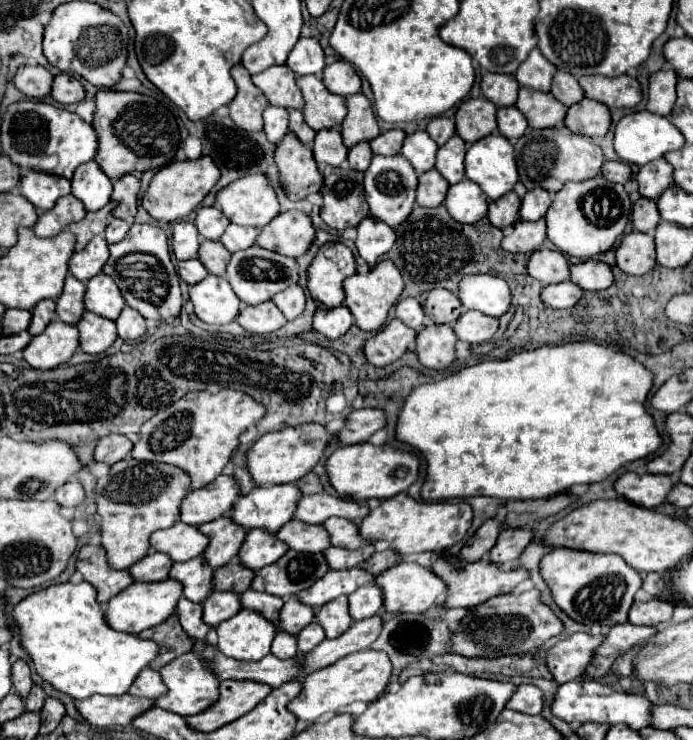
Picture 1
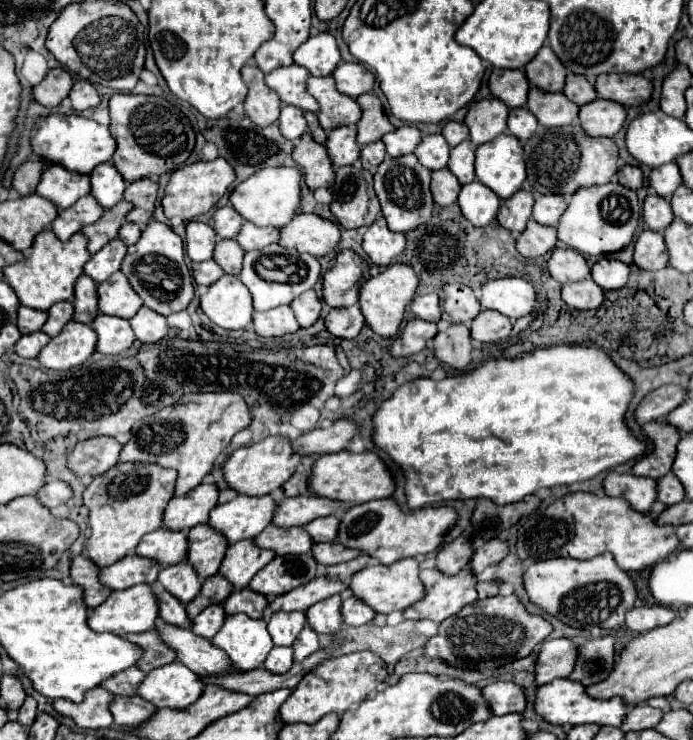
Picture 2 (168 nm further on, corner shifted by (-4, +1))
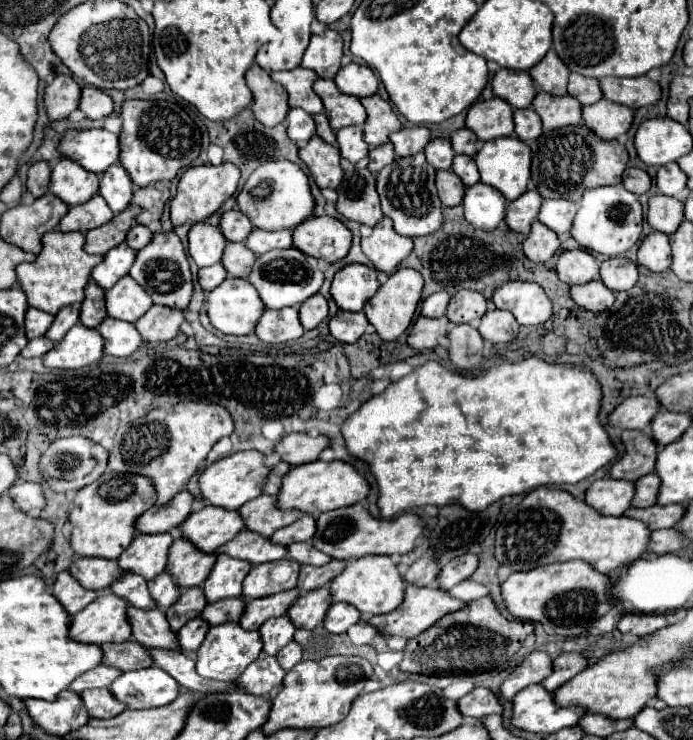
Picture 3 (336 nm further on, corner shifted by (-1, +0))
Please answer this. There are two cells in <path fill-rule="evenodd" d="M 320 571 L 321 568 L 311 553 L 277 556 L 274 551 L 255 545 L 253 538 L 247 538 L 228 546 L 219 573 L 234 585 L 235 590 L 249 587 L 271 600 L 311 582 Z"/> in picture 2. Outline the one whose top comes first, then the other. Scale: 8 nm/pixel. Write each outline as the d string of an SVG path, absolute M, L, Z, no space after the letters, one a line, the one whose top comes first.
M253 538L228 546L219 573L234 585L235 590L249 587L250 580L264 566L270 564L277 554L255 545Z
M311 553L276 556L250 580L249 588L271 600L311 582L320 571Z

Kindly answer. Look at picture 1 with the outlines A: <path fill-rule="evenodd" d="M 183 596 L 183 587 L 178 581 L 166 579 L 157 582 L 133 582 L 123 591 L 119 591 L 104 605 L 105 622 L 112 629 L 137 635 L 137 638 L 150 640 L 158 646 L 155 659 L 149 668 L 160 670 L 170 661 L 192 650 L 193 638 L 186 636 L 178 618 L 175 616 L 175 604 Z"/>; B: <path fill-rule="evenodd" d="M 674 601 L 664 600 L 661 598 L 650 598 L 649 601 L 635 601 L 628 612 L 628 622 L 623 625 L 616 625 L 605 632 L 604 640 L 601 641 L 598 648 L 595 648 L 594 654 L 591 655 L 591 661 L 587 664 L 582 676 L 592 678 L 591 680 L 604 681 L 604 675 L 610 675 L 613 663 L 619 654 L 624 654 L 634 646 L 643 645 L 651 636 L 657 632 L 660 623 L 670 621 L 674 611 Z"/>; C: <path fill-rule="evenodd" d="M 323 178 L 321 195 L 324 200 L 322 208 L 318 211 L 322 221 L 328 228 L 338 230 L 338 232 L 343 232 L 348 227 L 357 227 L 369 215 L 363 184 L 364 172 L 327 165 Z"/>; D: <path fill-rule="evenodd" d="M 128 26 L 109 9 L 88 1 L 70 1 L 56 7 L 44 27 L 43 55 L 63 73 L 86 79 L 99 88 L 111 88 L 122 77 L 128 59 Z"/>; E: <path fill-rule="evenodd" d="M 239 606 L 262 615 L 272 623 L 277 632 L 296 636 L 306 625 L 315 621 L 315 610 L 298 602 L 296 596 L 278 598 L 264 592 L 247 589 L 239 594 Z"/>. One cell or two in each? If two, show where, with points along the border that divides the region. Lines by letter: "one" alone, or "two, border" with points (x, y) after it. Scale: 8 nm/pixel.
A: two, border (174, 614), (172, 613), (162, 622), (145, 628), (136, 634)
B: two, border (628, 622), (642, 625), (656, 628)
C: one
D: one
E: two, border (283, 598), (278, 612), (278, 621), (275, 626)

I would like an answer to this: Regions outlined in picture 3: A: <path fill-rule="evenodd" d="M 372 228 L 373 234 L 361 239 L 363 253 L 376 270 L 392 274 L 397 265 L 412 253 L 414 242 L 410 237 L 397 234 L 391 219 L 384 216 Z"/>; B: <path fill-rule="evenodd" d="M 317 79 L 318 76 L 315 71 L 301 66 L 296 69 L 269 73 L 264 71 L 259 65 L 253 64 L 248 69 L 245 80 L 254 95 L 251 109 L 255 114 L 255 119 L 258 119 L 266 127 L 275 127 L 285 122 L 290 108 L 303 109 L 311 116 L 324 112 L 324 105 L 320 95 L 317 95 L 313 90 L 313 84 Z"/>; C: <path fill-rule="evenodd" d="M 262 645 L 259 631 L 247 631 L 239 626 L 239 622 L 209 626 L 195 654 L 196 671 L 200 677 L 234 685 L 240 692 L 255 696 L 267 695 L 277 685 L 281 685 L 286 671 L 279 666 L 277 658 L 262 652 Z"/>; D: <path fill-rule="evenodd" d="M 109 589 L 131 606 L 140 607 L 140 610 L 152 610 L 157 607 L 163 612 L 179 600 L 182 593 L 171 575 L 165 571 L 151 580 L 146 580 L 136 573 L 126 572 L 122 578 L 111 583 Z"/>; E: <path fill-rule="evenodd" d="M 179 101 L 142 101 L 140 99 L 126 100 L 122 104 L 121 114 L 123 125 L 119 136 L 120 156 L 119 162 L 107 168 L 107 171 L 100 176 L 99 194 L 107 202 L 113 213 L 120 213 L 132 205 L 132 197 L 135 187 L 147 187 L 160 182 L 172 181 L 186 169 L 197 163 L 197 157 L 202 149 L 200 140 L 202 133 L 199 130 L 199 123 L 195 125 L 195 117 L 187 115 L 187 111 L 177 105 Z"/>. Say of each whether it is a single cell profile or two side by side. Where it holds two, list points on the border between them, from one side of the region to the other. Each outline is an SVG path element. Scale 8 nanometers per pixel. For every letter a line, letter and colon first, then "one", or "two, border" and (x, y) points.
A: one
B: two, border (270, 73), (269, 75), (286, 91), (290, 107)
C: two, border (262, 652), (233, 682), (234, 684)
D: two, border (146, 580), (147, 590), (157, 606)
E: two, border (119, 161), (128, 174), (135, 186)

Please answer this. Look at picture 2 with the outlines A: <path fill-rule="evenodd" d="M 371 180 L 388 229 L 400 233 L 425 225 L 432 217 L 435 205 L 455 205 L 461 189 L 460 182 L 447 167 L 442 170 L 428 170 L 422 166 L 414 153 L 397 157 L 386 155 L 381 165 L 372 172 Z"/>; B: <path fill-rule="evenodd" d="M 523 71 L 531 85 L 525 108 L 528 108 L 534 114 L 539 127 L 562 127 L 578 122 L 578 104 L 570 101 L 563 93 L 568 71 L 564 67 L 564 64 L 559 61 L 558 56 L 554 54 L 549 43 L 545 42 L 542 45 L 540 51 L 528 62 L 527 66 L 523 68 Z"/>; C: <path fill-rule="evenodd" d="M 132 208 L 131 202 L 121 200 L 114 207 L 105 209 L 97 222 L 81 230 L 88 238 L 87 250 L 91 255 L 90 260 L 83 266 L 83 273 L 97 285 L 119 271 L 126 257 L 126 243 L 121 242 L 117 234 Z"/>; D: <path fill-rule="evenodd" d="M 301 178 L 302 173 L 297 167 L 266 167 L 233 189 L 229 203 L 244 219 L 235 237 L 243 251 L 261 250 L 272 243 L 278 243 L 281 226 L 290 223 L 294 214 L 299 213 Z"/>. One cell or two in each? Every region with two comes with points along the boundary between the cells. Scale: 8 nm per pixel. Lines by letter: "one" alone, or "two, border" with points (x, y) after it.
A: two, border (432, 171), (428, 189), (435, 204)
B: two, border (531, 87), (534, 86), (547, 92), (559, 91), (562, 93)
C: two, border (117, 237), (113, 237), (91, 255)
D: two, border (244, 221), (250, 221), (261, 226), (273, 225), (279, 228)

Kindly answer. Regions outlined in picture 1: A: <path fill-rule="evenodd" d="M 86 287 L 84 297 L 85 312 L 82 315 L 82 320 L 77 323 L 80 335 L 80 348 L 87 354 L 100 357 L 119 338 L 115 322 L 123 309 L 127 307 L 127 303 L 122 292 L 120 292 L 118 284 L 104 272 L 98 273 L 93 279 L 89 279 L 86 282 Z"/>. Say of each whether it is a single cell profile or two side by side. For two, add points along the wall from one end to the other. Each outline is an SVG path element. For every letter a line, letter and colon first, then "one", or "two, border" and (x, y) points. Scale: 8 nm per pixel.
A: two, border (85, 310), (87, 309), (110, 318), (114, 322)

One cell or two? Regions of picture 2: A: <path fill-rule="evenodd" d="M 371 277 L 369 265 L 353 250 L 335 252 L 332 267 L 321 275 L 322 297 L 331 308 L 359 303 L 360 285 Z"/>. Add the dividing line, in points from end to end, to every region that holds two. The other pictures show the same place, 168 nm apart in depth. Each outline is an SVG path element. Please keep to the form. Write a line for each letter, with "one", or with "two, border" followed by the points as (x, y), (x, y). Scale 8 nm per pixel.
A: one

